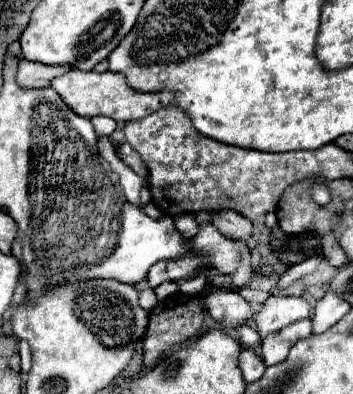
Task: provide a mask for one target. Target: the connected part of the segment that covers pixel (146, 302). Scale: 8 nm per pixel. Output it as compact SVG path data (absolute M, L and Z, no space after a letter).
M149 288L139 293L139 304L144 310L149 312L157 303L158 300L153 289Z

